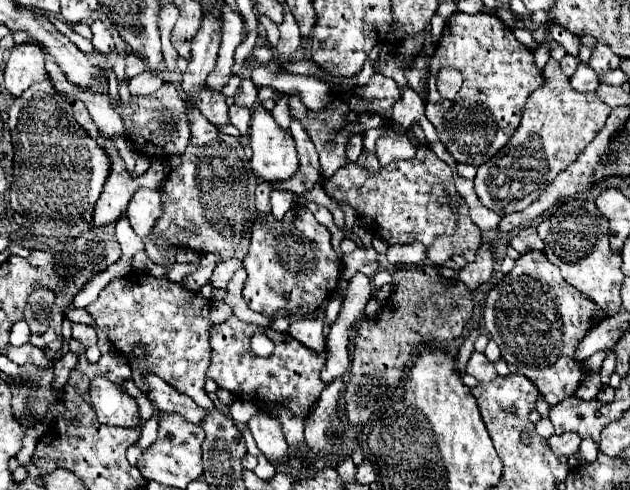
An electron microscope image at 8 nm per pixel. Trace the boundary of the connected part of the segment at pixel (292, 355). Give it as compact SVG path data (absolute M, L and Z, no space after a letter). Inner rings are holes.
M230 317L220 325L210 329L212 363L208 377L218 383L218 387L228 389L238 399L252 401L260 407L270 407L272 403L284 403L296 415L306 417L314 401L318 399L318 389L326 385L318 379L320 367L324 363L324 353L314 355L314 351L302 347L296 339L276 333L274 329L244 323L238 317ZM254 333L264 333L274 341L274 353L270 357L258 357L250 351L250 337Z

